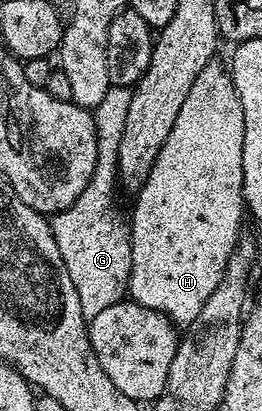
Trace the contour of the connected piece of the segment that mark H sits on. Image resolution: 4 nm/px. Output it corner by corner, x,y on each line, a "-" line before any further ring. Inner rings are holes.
213,60
198,72
198,80
190,84
190,92
186,92
186,100
182,100
182,108
178,111
178,120
174,120
174,128
170,128
170,136
166,136
166,144
162,144
162,152
158,152
158,160
154,160
154,168
150,168
150,176
142,184
142,188
135,195
136,207
130,214
130,276
128,277
127,297
131,301
137,302
139,306
145,306
151,310
157,310
159,314
164,314
172,319
176,324
187,324
193,322
198,312
202,312
202,304
210,300
210,292
218,288
222,276
228,267
230,256
235,252
236,247
242,237
240,231
240,221
246,218
246,209
243,200
243,170
242,170
242,142
243,142
243,114
242,106
238,100
238,92
232,83
229,74
229,67
220,60

